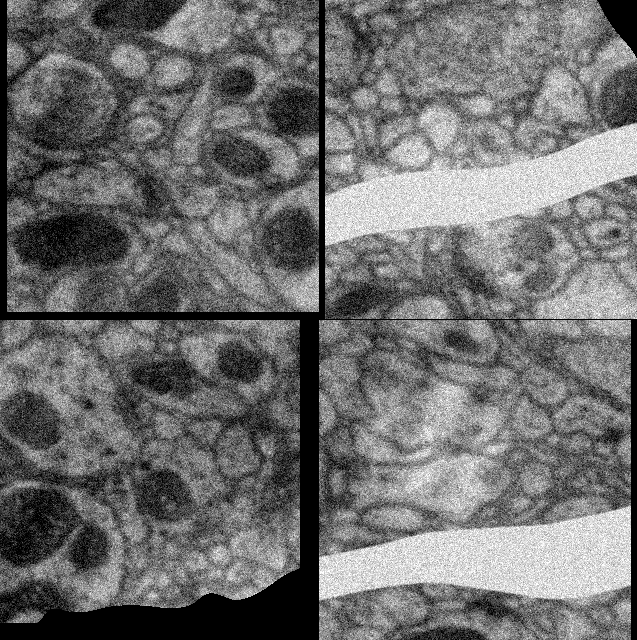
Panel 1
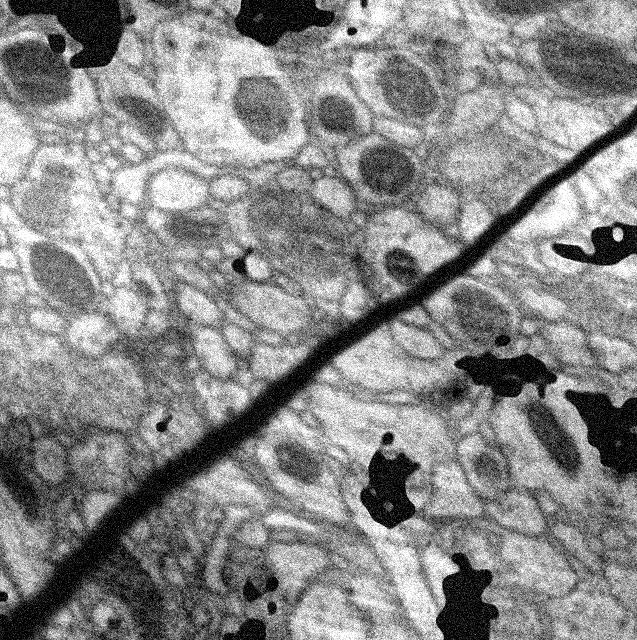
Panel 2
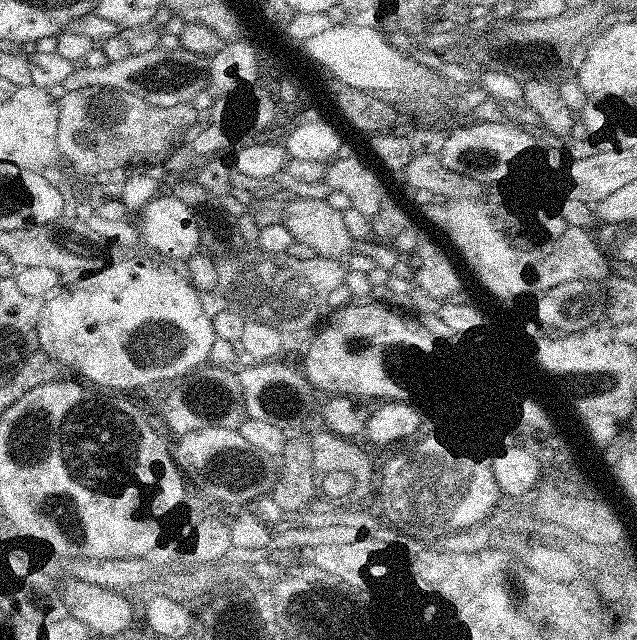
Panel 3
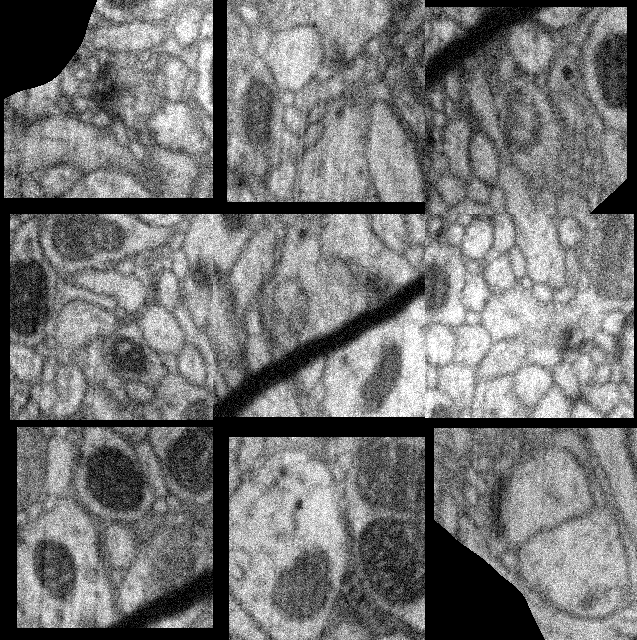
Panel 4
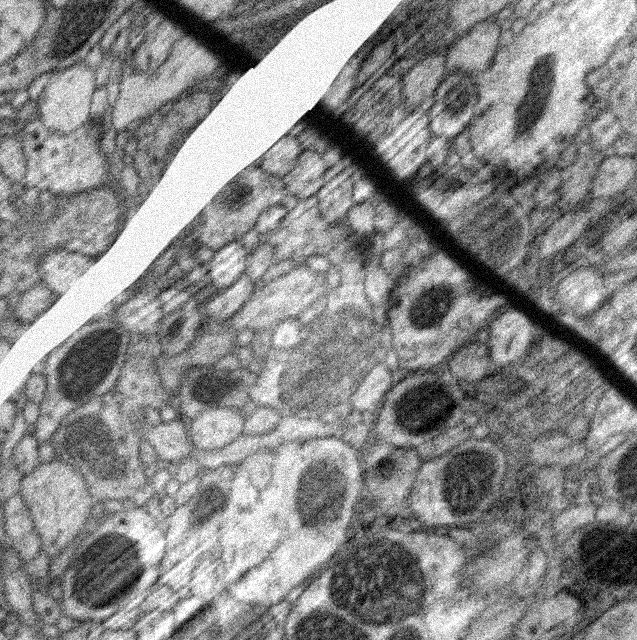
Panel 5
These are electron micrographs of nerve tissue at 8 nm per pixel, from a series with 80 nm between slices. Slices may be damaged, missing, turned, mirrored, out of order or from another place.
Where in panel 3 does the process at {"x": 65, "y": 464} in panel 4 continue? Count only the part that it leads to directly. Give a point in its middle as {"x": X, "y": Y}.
{"x": 261, "y": 341}

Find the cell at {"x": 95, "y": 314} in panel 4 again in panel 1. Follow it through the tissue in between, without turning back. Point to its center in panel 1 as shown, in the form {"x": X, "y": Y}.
{"x": 527, "y": 260}

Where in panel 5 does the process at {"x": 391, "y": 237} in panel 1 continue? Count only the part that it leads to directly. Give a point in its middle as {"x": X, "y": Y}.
{"x": 227, "y": 301}

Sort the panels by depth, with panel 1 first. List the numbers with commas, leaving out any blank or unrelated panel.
1, 3, 2, 5, 4

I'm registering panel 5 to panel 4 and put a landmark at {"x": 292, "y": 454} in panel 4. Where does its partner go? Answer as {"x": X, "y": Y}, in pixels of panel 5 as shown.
{"x": 239, "y": 595}

